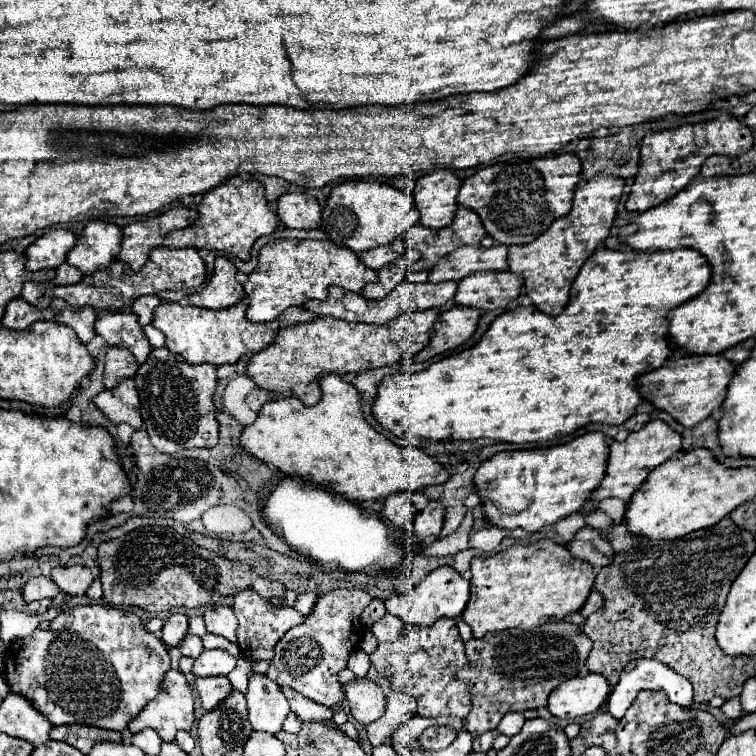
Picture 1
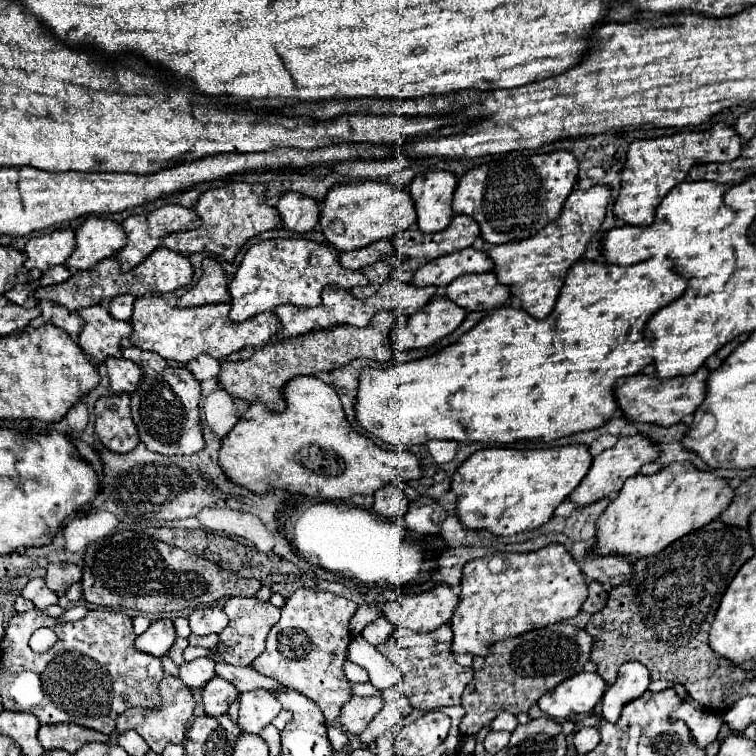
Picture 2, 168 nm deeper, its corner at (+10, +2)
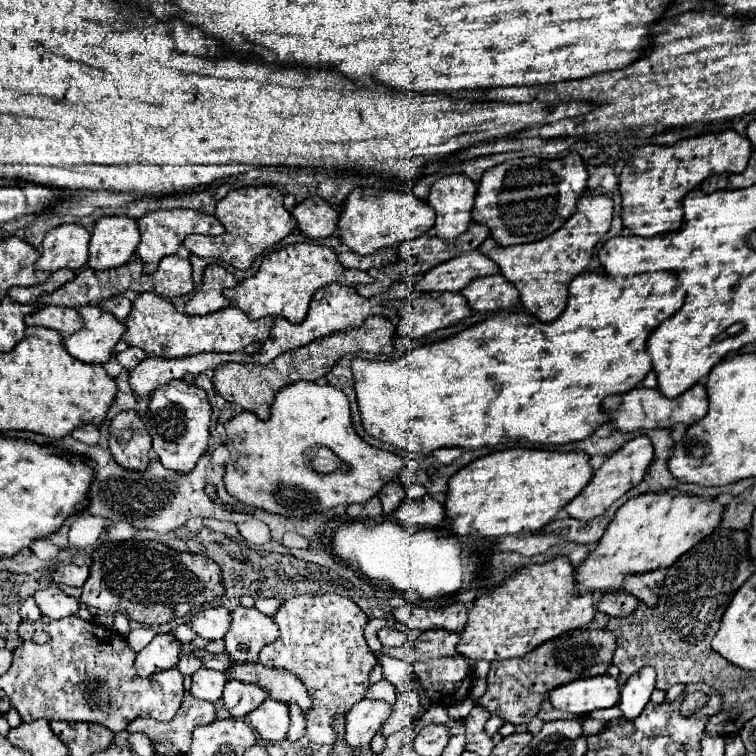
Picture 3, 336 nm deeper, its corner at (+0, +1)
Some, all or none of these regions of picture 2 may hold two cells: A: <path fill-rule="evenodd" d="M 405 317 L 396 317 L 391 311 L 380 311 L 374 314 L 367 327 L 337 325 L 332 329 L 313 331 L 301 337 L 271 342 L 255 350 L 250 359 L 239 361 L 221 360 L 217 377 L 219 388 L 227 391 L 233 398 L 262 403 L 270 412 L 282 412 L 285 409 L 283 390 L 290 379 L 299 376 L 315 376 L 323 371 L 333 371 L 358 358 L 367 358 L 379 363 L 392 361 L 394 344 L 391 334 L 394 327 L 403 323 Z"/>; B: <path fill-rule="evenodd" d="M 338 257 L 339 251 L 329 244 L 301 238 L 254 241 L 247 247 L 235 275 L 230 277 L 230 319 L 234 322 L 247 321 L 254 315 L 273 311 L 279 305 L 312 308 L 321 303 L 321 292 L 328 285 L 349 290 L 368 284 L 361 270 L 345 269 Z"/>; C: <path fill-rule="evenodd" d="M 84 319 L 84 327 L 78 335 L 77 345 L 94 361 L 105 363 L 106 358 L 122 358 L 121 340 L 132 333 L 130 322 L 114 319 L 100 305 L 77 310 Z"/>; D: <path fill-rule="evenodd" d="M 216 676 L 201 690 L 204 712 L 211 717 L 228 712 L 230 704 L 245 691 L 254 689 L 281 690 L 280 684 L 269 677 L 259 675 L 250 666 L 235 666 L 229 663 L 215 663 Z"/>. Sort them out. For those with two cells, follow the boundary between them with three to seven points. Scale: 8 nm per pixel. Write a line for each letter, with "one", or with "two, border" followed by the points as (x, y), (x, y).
A: one
B: one
C: one
D: two, border (216, 675), (218, 674), (225, 678), (240, 694)

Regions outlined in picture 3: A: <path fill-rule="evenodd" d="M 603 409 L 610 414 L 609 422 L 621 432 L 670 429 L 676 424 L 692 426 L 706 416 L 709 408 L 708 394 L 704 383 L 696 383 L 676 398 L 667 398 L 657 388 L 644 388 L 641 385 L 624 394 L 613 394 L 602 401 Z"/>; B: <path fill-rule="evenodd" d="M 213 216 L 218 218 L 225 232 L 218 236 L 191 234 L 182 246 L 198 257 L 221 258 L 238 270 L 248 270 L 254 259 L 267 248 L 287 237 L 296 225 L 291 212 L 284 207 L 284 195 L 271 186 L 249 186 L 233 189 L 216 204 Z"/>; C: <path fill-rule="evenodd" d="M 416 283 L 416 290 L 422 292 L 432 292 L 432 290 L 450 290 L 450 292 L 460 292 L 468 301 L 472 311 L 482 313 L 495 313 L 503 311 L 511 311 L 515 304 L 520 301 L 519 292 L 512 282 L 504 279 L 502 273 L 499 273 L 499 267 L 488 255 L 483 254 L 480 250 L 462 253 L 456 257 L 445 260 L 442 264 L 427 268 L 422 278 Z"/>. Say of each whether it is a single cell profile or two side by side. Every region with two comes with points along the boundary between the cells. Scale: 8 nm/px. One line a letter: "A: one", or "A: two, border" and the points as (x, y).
A: one
B: one
C: two, border (498, 273), (476, 277), (462, 290)

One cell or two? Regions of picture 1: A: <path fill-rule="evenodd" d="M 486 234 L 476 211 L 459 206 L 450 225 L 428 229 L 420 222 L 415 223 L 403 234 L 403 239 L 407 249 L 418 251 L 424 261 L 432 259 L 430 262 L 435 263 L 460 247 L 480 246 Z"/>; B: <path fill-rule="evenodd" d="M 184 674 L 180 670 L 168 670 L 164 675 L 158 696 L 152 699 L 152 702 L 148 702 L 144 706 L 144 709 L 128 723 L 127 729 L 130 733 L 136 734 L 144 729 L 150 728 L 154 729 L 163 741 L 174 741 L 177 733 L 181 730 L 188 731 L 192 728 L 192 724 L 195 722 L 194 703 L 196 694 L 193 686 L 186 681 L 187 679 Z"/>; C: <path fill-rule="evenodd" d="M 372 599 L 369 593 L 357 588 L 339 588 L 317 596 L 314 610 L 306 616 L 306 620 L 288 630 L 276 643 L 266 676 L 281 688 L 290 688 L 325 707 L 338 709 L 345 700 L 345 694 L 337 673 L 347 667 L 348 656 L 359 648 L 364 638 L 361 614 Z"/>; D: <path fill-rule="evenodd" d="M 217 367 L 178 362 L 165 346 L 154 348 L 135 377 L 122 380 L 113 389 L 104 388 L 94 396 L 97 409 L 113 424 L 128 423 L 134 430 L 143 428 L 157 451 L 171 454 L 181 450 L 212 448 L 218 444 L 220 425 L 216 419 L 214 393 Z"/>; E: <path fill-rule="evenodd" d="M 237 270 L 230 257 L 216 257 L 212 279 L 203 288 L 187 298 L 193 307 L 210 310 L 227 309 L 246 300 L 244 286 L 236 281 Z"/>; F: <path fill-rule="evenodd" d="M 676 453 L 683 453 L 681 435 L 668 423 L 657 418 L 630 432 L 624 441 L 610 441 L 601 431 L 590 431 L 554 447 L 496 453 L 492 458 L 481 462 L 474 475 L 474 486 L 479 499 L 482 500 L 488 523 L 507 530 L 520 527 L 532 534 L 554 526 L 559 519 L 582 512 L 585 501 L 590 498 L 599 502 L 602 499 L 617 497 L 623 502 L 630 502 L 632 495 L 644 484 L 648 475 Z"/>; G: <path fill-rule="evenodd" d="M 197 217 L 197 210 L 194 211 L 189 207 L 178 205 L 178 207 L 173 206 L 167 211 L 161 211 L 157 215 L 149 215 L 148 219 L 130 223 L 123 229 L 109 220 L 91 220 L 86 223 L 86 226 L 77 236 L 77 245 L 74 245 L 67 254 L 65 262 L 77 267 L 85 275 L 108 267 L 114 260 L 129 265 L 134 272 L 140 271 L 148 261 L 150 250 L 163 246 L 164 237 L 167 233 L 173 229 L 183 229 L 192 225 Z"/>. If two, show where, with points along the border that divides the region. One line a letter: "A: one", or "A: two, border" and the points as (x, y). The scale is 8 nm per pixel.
A: one
B: one
C: one
D: two, border (133, 378), (138, 396), (138, 409), (142, 420), (142, 427)
E: one
F: two, border (610, 441), (605, 472), (599, 484), (591, 493), (591, 497)
G: two, border (121, 229), (122, 236), (120, 250), (116, 256), (117, 259)

